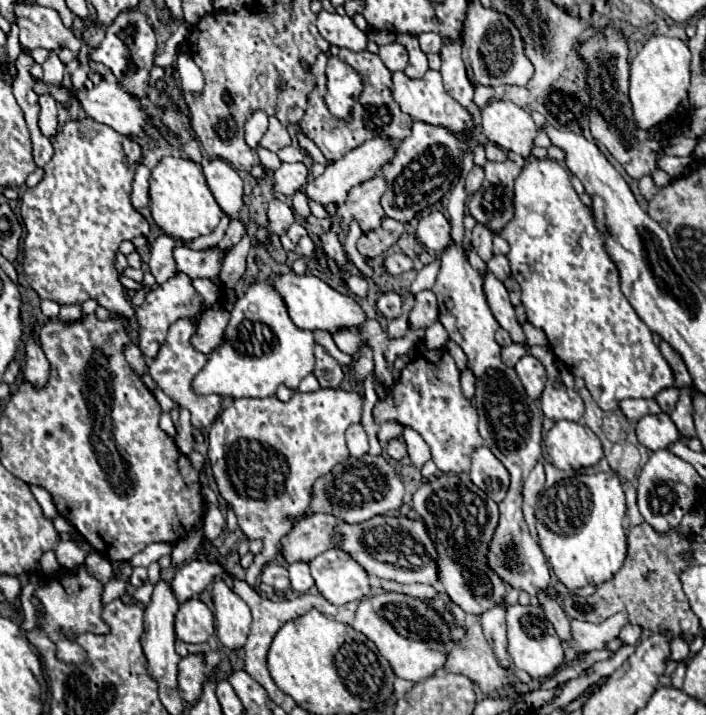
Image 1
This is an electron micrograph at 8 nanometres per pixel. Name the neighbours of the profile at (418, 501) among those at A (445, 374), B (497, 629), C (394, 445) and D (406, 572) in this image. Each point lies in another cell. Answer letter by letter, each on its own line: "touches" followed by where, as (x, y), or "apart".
A: touches (461, 474)
B: touches (490, 607)
C: apart
D: touches (434, 548)

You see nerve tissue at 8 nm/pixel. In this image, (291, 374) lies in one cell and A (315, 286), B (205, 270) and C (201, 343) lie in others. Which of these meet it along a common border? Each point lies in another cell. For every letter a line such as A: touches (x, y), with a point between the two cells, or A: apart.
A: touches (287, 308)
B: apart
C: touches (223, 334)

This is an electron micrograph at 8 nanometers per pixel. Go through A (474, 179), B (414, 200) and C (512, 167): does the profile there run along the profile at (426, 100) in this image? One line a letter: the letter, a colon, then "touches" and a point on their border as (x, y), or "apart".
A: apart
B: touches (439, 125)
C: apart

